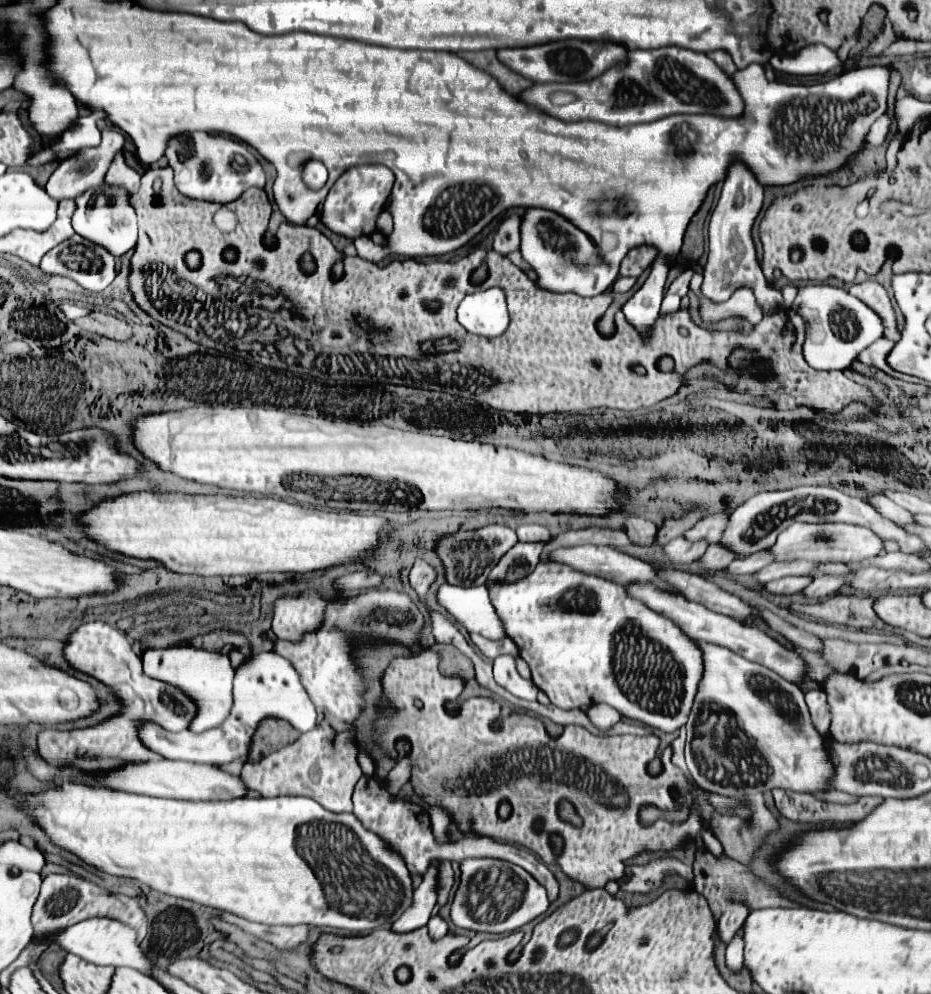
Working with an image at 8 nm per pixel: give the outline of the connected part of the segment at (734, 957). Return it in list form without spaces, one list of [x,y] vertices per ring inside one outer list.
[[[738,930],[738,934],[734,936],[734,940],[730,942],[730,946],[726,948],[726,966],[736,974],[742,970],[742,930]]]

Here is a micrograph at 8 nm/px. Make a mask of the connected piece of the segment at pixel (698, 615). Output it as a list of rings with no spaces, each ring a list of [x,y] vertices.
[[[630,582],[624,588],[626,588],[626,592],[632,598],[640,600],[650,610],[654,610],[654,612],[670,618],[672,622],[676,622],[682,628],[682,632],[686,632],[690,638],[694,638],[694,640],[706,640],[706,642],[712,642],[712,644],[730,648],[732,652],[744,656],[746,660],[758,662],[758,664],[762,664],[762,666],[778,672],[782,678],[792,680],[794,684],[798,684],[802,680],[802,676],[804,676],[804,662],[798,658],[798,654],[794,650],[784,648],[780,642],[776,642],[774,638],[770,638],[762,630],[752,628],[752,626],[746,626],[746,624],[742,624],[742,622],[738,622],[738,620],[734,620],[730,616],[712,612],[712,610],[704,608],[702,604],[684,598],[682,594],[660,590],[654,582]]]

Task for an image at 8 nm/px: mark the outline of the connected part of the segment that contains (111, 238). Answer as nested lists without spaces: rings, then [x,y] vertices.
[[[102,184],[98,188],[92,188],[90,192],[76,198],[76,212],[72,216],[72,228],[76,234],[80,234],[86,240],[92,240],[94,244],[108,248],[110,254],[122,256],[128,250],[134,248],[138,230],[136,230],[136,214],[134,208],[128,202],[128,192],[124,188],[112,190],[112,186]]]

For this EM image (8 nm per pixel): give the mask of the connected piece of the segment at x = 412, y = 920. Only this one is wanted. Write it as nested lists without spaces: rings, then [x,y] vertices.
[[[432,866],[426,874],[422,884],[414,890],[412,904],[402,912],[402,916],[392,924],[394,932],[410,932],[420,926],[426,926],[430,920],[430,912],[436,904],[436,866]]]

